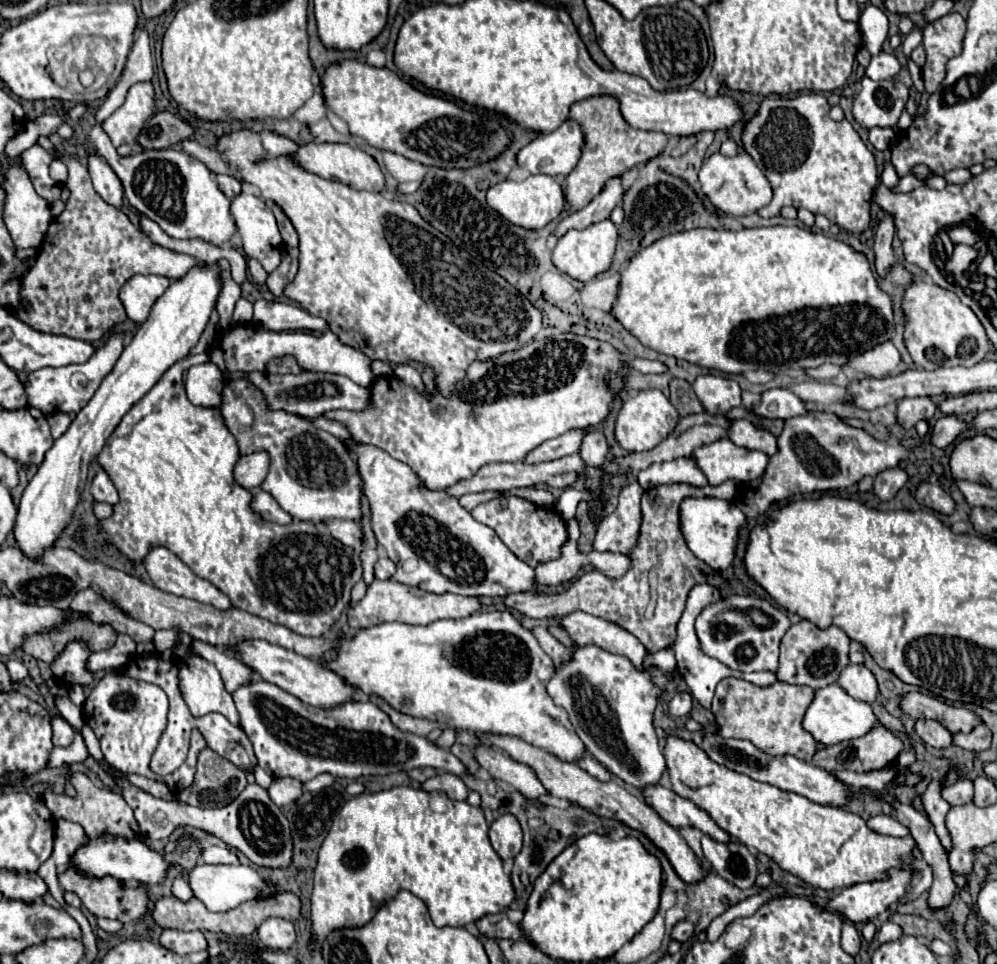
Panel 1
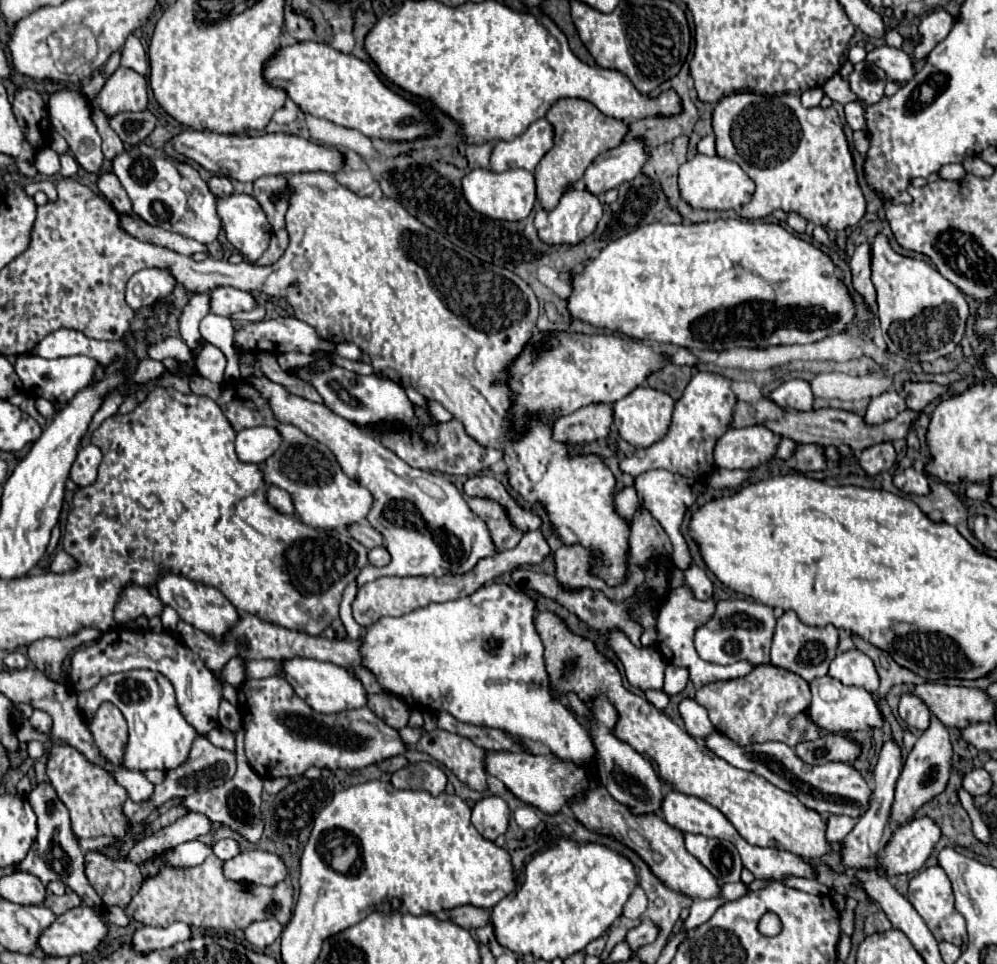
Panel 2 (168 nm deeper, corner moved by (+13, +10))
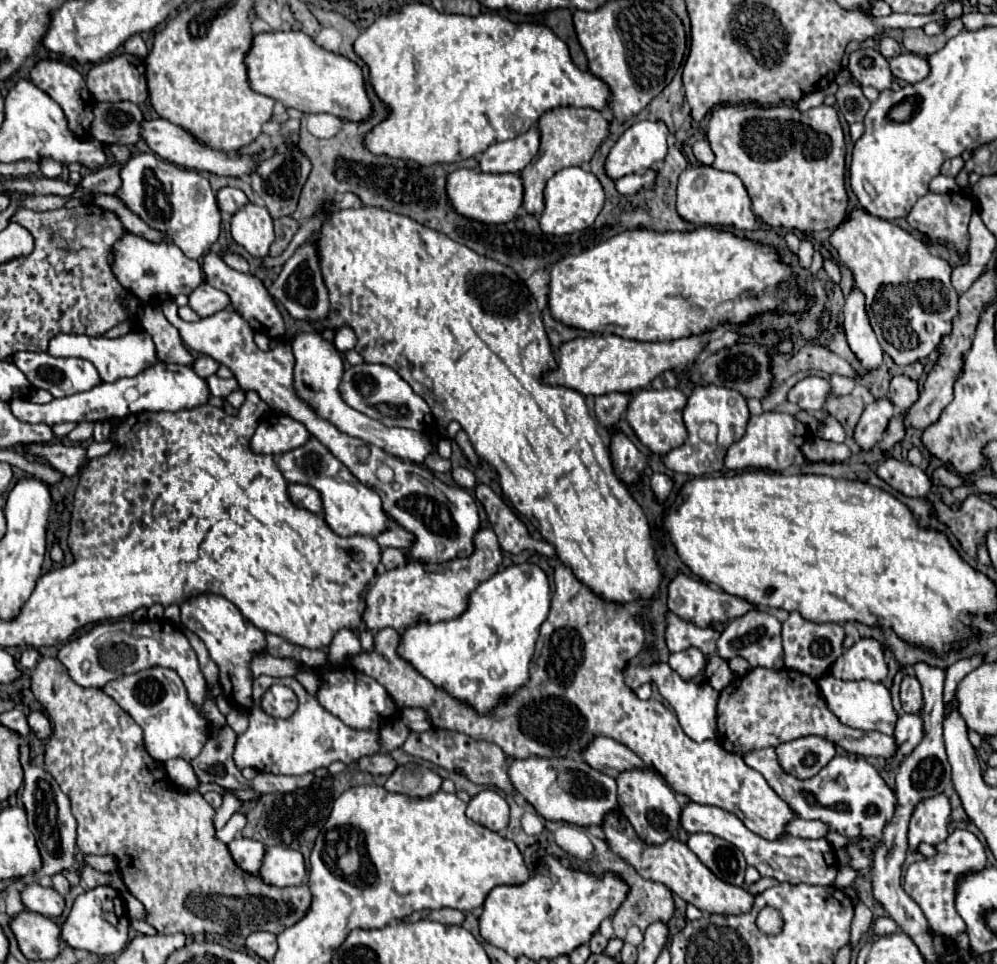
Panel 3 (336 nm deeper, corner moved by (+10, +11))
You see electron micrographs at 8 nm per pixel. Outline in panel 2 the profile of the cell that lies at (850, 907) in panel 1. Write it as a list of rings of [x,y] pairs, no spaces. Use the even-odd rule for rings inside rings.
[[[929,816],[903,824],[879,852],[879,870],[885,876],[919,872],[939,838],[941,830]]]

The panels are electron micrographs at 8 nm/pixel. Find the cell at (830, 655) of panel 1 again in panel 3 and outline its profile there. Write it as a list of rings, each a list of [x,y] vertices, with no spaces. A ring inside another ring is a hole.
[[[792,611],[790,617],[782,623],[782,645],[784,645],[784,665],[788,669],[800,671],[818,679],[828,673],[834,661],[842,655],[844,629],[838,623],[812,623],[800,617],[798,611]]]

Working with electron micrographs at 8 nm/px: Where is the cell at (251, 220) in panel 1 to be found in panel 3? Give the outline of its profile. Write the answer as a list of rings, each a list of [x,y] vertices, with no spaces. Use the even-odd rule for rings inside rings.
[[[246,203],[232,215],[232,237],[252,257],[266,257],[270,243],[274,241],[272,217],[266,207]]]

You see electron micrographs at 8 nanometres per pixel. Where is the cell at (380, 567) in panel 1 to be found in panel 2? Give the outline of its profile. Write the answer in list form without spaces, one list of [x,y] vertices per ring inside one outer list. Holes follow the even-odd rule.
[[[379,546],[375,550],[369,550],[369,562],[373,566],[387,566],[391,562],[391,556],[389,556],[389,552],[383,546]]]

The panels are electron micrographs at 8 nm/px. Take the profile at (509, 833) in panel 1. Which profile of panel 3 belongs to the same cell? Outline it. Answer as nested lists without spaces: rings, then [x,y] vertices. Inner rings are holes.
[[[484,789],[472,797],[466,815],[490,831],[502,831],[508,827],[508,803],[492,789]]]

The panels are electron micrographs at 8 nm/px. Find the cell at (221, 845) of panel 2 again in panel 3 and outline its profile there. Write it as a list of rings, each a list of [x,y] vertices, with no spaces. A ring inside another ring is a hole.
[[[236,837],[228,843],[228,851],[242,871],[252,873],[252,875],[258,873],[260,863],[262,863],[262,855],[264,855],[264,845],[260,841]]]

